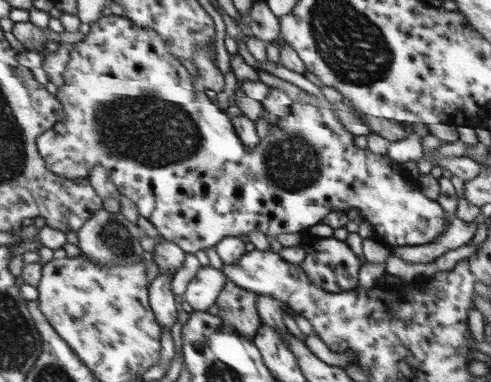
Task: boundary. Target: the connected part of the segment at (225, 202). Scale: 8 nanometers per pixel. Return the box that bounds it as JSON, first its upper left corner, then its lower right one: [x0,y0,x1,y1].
[38,16,451,252]

